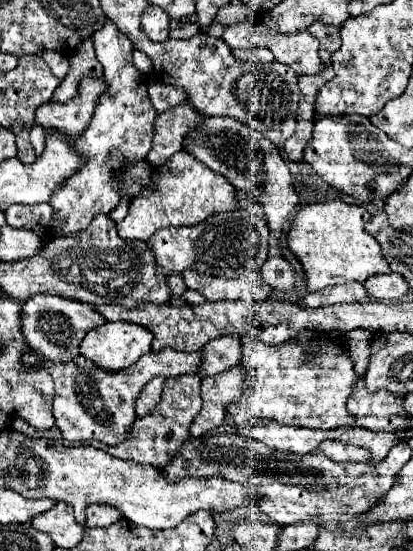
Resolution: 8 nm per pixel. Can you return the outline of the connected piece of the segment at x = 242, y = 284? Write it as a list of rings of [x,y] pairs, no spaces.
[[[186,271],[182,277],[188,289],[200,291],[206,301],[266,301],[272,293],[272,287],[262,279],[260,271],[248,271],[236,279],[198,275],[194,271]]]

